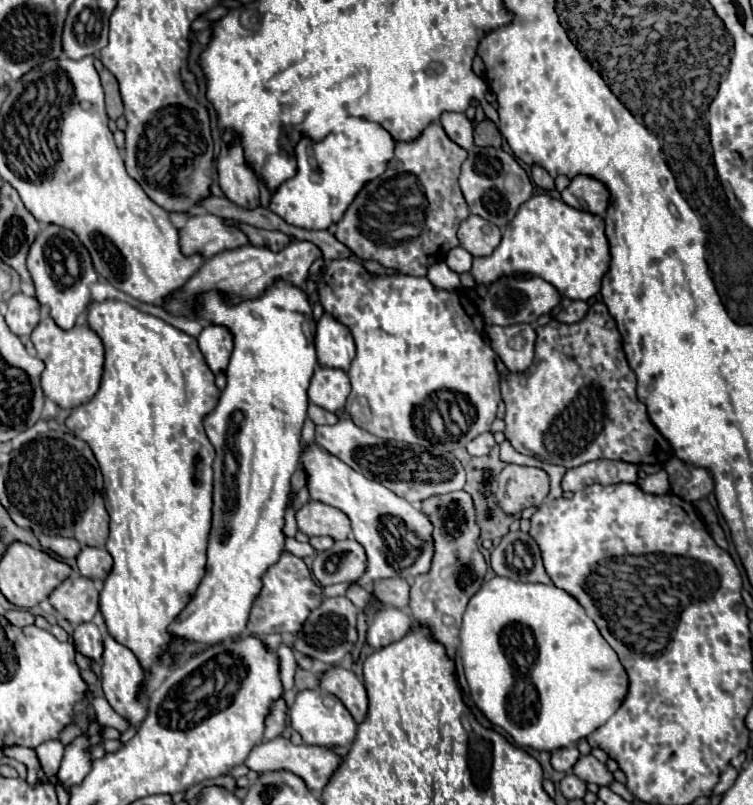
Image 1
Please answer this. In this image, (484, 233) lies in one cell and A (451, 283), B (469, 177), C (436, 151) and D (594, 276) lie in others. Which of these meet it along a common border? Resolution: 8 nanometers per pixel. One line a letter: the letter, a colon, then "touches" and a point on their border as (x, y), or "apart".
A: apart
B: touches (487, 220)
C: touches (458, 229)
D: touches (493, 250)

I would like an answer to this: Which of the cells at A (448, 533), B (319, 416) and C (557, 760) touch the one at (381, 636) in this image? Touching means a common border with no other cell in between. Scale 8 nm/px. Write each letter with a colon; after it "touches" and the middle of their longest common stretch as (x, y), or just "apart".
A: touches (412, 617)
B: apart
C: apart

